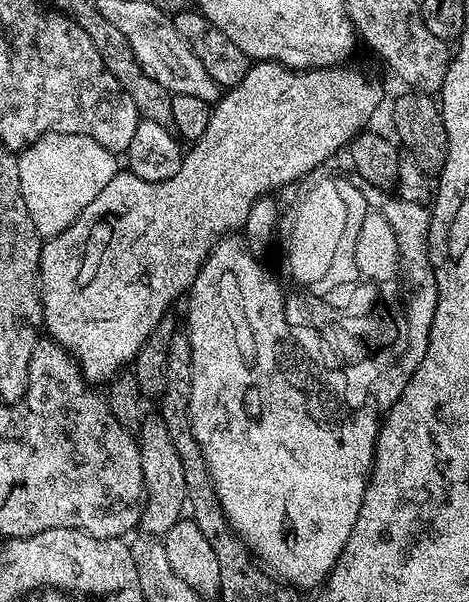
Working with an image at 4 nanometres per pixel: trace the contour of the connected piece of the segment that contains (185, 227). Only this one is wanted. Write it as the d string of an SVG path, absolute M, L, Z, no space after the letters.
M274 60L250 63L247 74L243 74L241 81L234 88L228 89L212 105L209 121L207 122L207 134L203 134L203 138L192 141L190 148L193 149L190 152L188 149L184 153L176 174L166 180L151 182L139 178L134 172L128 170L117 171L111 178L111 182L107 182L107 186L103 186L103 190L99 190L99 198L95 198L95 202L91 202L91 206L87 206L87 210L83 210L79 214L79 218L75 218L75 222L71 222L71 226L67 226L67 230L63 230L57 236L48 237L42 243L41 261L39 262L39 270L41 271L39 291L41 293L43 328L55 343L61 344L65 351L77 361L86 380L94 385L101 383L104 385L106 382L112 381L118 372L128 369L134 358L139 354L139 350L147 342L151 330L155 330L157 323L172 309L169 307L172 306L173 300L179 299L180 296L182 299L192 288L193 279L197 277L197 271L203 266L203 262L208 258L209 251L213 249L214 244L226 234L233 234L244 229L247 214L251 214L253 203L261 196L276 193L276 188L285 188L288 184L294 183L293 185L296 185L298 182L304 181L309 173L318 171L322 166L328 165L325 163L340 148L342 151L349 141L368 125L371 114L374 113L375 108L379 106L383 99L381 84L377 80L372 80L367 73L349 67L334 66L331 68L298 70L288 68L285 64L277 64Z

